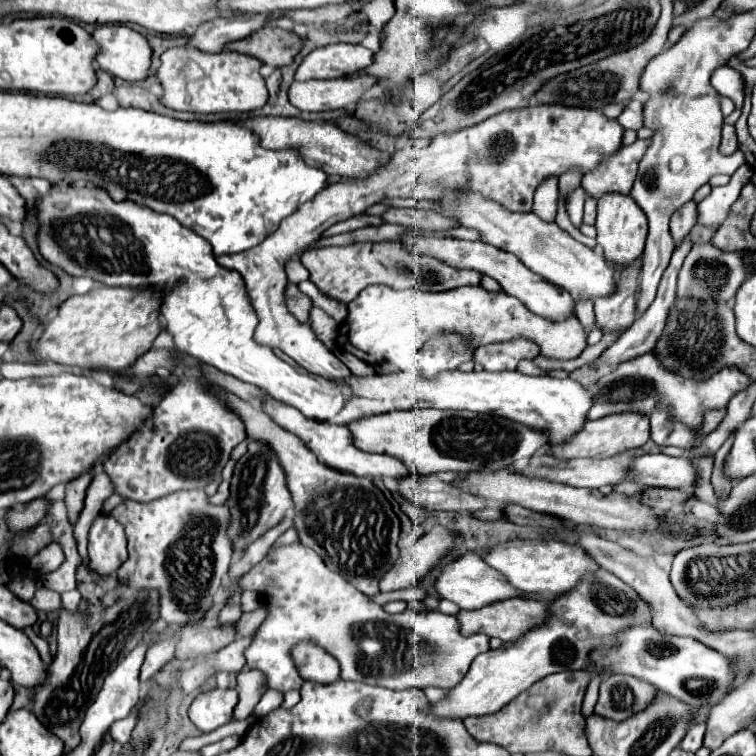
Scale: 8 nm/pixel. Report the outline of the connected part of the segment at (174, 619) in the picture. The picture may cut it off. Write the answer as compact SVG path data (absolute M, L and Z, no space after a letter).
M181 490L145 504L127 500L113 510L113 516L117 516L117 520L125 526L129 548L129 558L119 566L117 580L135 590L157 590L159 618L169 626L199 626L203 616L211 610L213 596L231 564L233 542L229 538L229 506L211 504L205 490Z

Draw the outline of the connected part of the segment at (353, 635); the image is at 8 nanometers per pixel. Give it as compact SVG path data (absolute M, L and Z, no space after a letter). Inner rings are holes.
M293 542L287 546L271 546L267 556L241 576L239 588L243 592L249 590L249 592L263 594L265 606L267 606L267 618L261 622L251 646L245 650L247 668L263 672L267 680L267 688L277 690L281 694L301 688L301 676L295 668L291 652L293 652L293 646L305 640L321 646L325 652L329 652L333 658L339 660L343 680L357 680L357 682L385 686L393 690L411 688L411 686L413 688L437 686L437 688L449 690L467 674L471 662L479 654L489 652L489 636L485 634L463 636L455 616L447 616L437 610L421 614L409 608L401 614L383 612L379 604L375 604L369 596L361 594L353 584L345 582L339 574L327 570L321 556L315 554L315 550L303 546L301 542ZM367 622L369 622L369 632L363 636L363 626Z

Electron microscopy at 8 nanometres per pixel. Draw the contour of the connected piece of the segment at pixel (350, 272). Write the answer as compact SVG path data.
M365 242L351 246L329 246L305 252L301 256L301 262L309 270L309 280L319 290L343 304L351 302L369 284L387 284L395 290L419 288L425 292L441 292L457 286L479 284L481 280L481 274L477 274L475 270L453 270L453 266L437 262L437 258L417 256L411 250L405 250L403 242Z

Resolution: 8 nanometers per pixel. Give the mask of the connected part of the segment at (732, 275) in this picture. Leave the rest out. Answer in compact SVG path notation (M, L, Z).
M709 242L695 244L679 272L677 296L691 296L699 300L707 300L707 298L729 300L735 296L737 288L743 284L745 278L747 278L747 270L743 266L743 252L723 252Z

